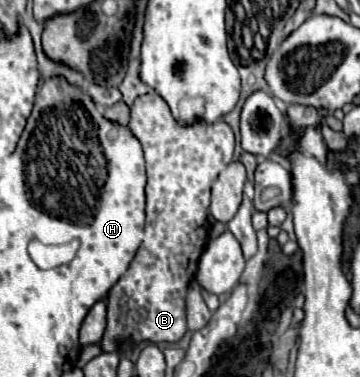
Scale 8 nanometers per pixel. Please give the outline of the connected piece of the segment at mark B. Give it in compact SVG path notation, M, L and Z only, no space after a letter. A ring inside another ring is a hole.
M146 93L136 97L134 105L130 107L128 129L142 143L146 157L146 227L144 241L136 257L132 259L128 271L116 281L116 285L108 293L108 325L100 347L102 351L112 353L120 351L128 343L176 343L186 333L186 293L196 273L198 259L208 243L210 187L218 173L232 161L234 153L234 133L226 121L220 119L214 123L204 123L202 119L198 119L192 125L180 125L158 93Z

